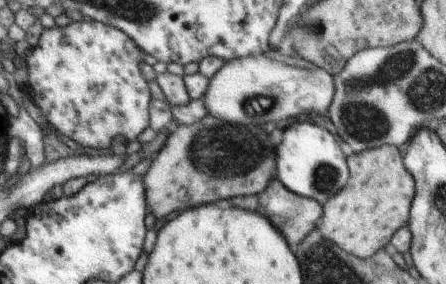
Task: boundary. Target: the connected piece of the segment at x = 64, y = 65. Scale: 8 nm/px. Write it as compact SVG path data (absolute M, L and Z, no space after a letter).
M82 19L80 21L71 21L69 24L63 27L55 27L45 29L38 40L36 46L24 45L20 52L24 57L26 64L28 65L29 80L25 86L25 90L29 93L33 102L40 108L42 115L46 116L46 120L49 124L52 124L52 128L64 136L68 136L84 146L84 148L108 148L112 138L119 134L119 138L124 138L126 144L130 141L134 141L148 128L148 108L150 108L150 88L148 88L148 82L144 80L142 72L140 72L140 64L142 64L142 49L134 42L133 38L130 38L124 31L110 26L109 24L100 22L96 19Z

